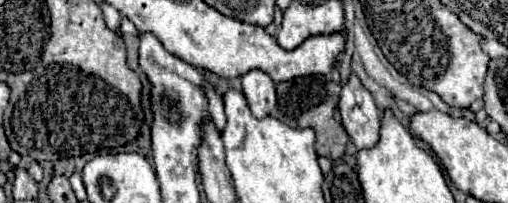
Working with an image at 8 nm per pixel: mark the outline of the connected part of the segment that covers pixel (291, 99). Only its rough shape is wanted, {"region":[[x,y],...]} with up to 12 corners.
{"region":[[324,75],[276,87],[276,115],[316,131],[316,153],[342,157],[348,135],[334,119],[340,85]]}

